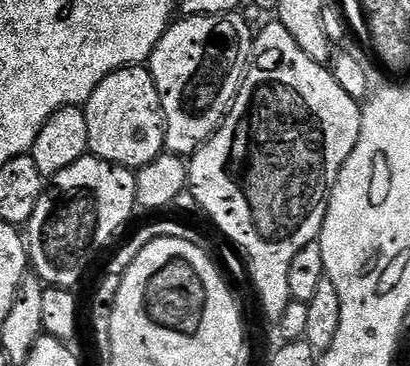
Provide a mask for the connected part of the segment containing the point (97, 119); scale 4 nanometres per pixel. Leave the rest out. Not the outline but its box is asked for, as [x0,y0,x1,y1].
[83,66,165,169]

